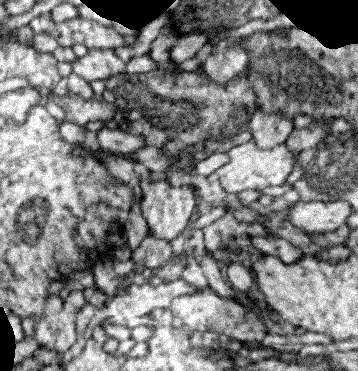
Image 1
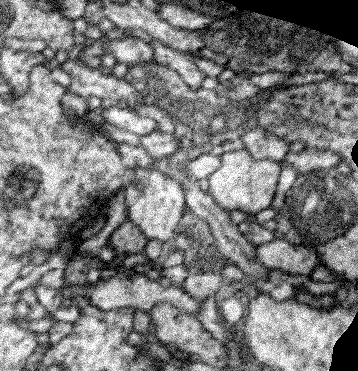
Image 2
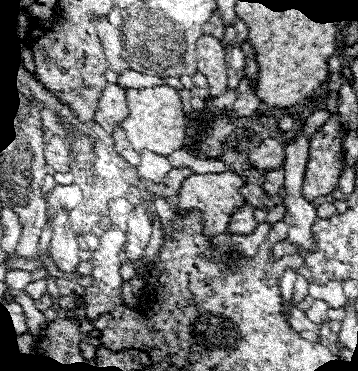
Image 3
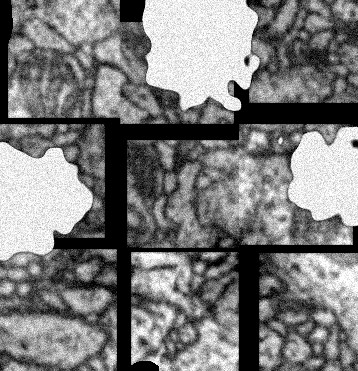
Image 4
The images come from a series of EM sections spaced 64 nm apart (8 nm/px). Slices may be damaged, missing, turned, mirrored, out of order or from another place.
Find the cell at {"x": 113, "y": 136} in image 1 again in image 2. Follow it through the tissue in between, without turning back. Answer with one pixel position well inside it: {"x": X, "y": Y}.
{"x": 125, "y": 120}

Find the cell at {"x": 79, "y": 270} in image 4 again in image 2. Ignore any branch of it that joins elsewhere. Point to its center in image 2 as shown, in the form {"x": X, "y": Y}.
{"x": 209, "y": 314}

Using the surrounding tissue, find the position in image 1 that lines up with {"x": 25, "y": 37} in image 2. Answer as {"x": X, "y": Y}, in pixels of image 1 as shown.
{"x": 10, "y": 78}

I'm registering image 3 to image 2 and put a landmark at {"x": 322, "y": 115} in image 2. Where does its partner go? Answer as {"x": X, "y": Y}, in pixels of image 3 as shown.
{"x": 73, "y": 61}

